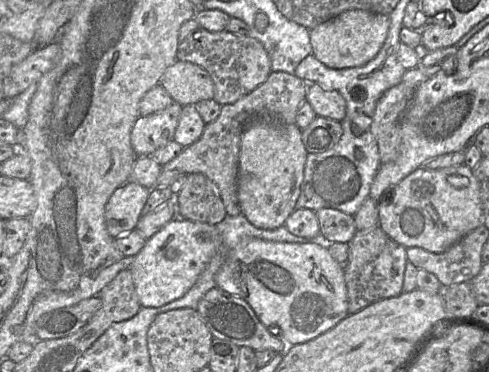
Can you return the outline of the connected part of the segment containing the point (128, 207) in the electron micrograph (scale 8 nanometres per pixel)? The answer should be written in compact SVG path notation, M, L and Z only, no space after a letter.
M128 181L112 193L105 207L105 222L113 238L136 229L150 191L139 183Z

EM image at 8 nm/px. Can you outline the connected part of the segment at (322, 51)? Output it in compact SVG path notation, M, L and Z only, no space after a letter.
M348 10L310 30L312 55L329 68L360 67L372 60L383 46L390 20L388 15Z

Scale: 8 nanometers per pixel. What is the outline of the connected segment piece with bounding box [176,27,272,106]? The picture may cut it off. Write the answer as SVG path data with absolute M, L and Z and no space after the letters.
M199 27L179 42L176 55L177 60L197 64L208 72L214 83L213 99L221 106L250 93L272 72L270 57L257 39L227 30L211 32Z

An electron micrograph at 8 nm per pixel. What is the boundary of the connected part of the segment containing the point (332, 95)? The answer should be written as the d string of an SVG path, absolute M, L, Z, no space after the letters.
M308 83L306 101L317 116L342 121L346 115L346 101L335 90L325 91L319 84Z

